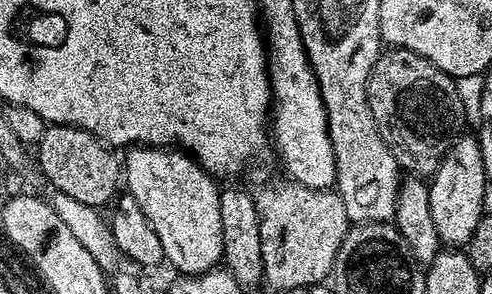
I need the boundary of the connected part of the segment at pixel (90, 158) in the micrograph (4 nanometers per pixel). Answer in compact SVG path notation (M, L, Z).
M49 125L38 143L39 150L38 170L53 182L52 186L57 191L97 208L104 208L108 201L111 203L117 197L122 186L121 159L116 159L115 149L109 148L90 132L77 126Z

